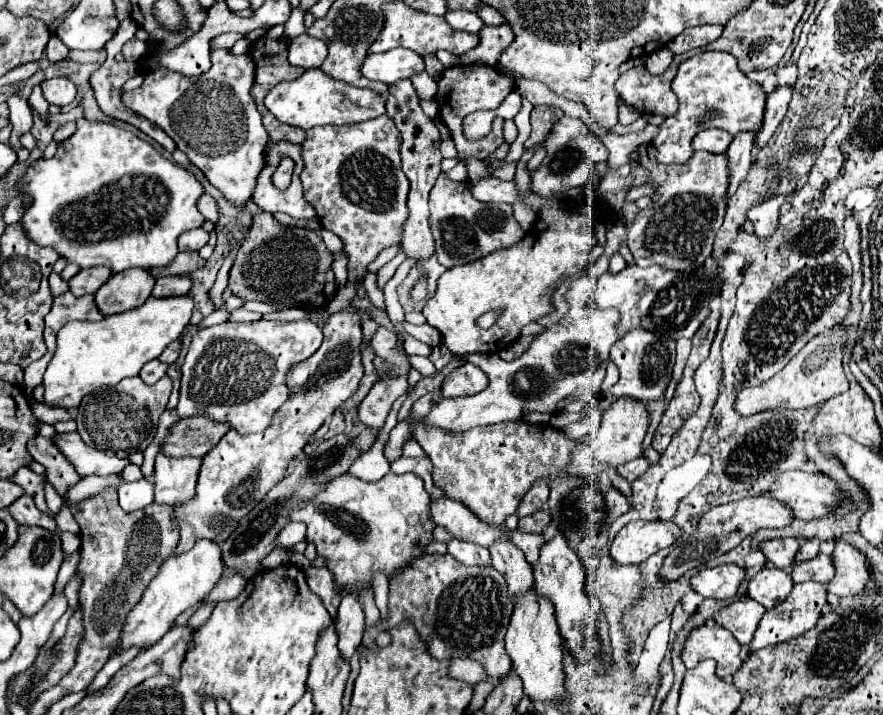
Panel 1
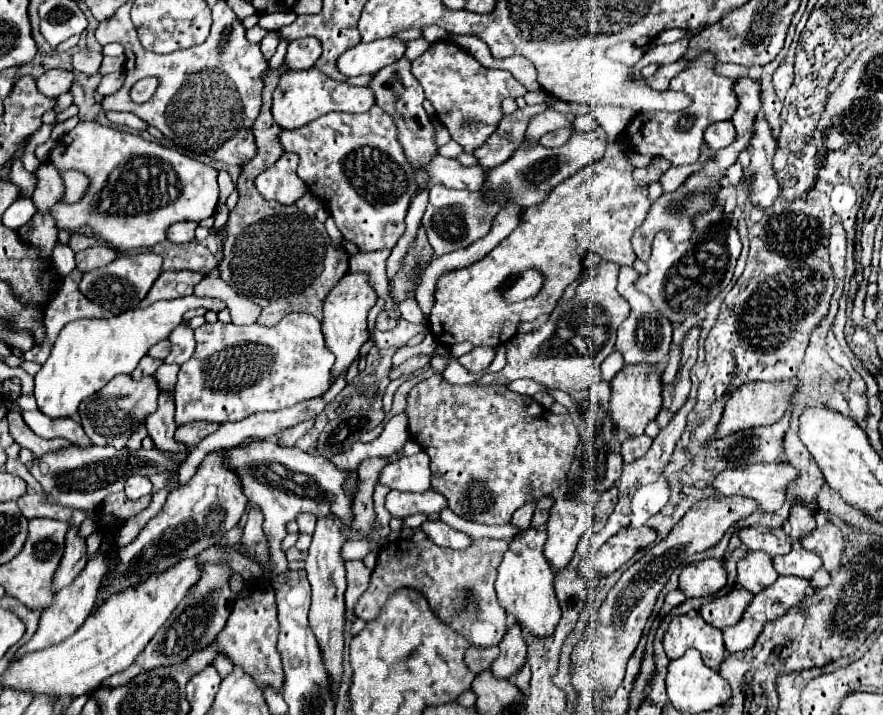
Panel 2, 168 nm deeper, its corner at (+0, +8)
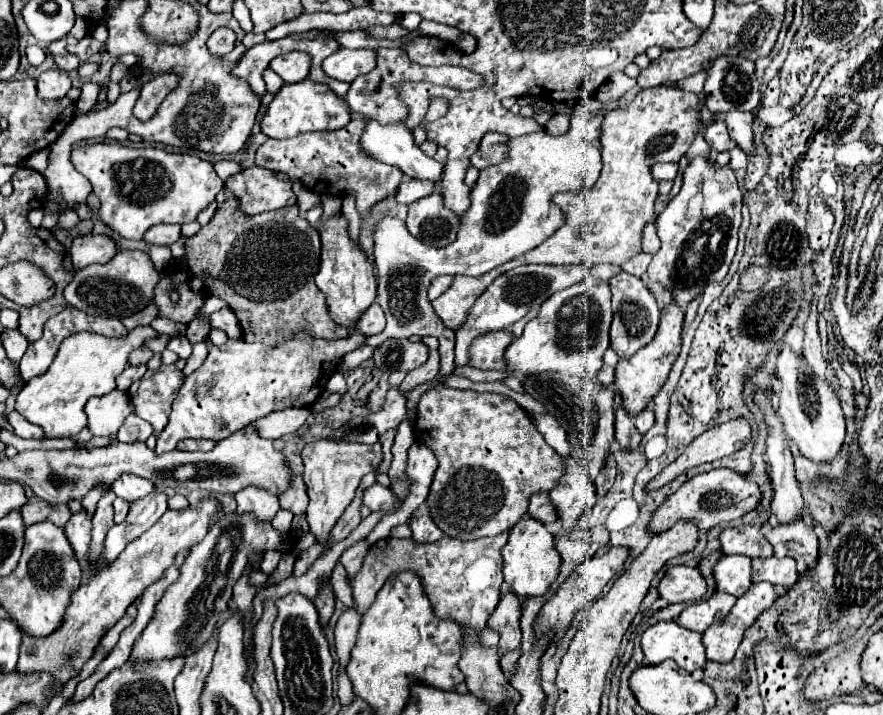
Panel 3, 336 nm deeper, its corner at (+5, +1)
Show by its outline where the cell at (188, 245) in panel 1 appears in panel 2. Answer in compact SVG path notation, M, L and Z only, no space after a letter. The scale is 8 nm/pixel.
M193 221L173 223L173 227L169 227L169 231L167 231L167 239L173 243L187 243L195 237L195 229L197 229L197 223L193 223Z

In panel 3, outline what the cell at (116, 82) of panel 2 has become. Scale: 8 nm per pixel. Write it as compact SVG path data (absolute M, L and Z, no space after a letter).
M84 82L84 84L82 84L82 94L80 94L78 102L76 102L76 114L74 114L74 116L82 116L82 114L86 114L86 112L96 104L98 94L100 94L100 88L98 88L96 84L92 84L92 82Z

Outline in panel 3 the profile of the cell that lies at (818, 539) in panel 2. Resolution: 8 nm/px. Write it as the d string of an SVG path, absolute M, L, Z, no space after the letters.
M796 520L788 526L776 526L768 536L768 542L774 546L774 556L790 556L794 560L806 562L808 568L814 568L818 562L818 536L812 526L806 526L802 520Z

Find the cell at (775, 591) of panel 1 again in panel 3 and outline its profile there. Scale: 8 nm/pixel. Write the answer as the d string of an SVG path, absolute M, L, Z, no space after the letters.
M722 556L714 566L718 590L734 596L744 596L752 586L752 558L748 556Z

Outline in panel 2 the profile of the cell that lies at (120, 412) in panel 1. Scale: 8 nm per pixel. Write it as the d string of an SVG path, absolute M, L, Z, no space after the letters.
M117 375L95 397L83 401L83 405L79 407L81 425L87 437L91 439L91 443L123 449L127 443L127 437L139 425L139 421L143 421L149 413L157 409L157 397L159 397L159 387L153 381L153 377L135 381L135 379L129 379L129 375Z

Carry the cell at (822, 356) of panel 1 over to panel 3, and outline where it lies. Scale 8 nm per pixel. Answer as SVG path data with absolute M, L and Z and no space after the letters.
M736 418L726 424L718 424L698 438L692 440L692 444L684 450L684 454L674 460L670 466L666 466L650 484L646 490L656 490L668 482L672 482L682 472L700 466L704 462L714 462L718 458L730 456L736 450L744 448L746 442L752 438L752 426L746 418Z

